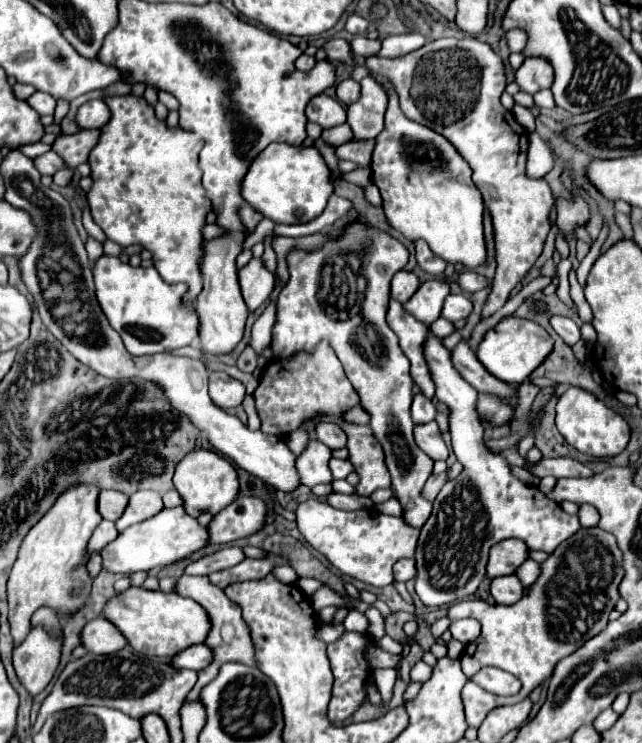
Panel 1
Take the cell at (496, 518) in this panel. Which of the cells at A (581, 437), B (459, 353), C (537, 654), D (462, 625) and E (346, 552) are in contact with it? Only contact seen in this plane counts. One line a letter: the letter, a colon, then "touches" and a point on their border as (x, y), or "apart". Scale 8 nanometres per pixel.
A: apart
B: touches (460, 374)
C: touches (565, 540)
D: apart
E: touches (416, 542)

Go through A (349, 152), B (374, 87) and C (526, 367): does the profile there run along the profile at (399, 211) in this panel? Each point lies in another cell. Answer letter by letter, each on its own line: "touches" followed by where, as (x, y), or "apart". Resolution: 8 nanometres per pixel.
A: touches (372, 152)
B: touches (387, 103)
C: apart

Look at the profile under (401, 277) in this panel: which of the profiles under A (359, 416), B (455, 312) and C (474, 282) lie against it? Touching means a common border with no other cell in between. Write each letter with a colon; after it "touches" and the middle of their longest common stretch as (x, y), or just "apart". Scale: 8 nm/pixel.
A: apart
B: apart
C: apart

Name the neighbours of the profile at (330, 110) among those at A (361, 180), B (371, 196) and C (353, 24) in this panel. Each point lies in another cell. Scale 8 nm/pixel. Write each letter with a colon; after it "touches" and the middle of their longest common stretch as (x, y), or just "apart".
A: apart
B: apart
C: apart

